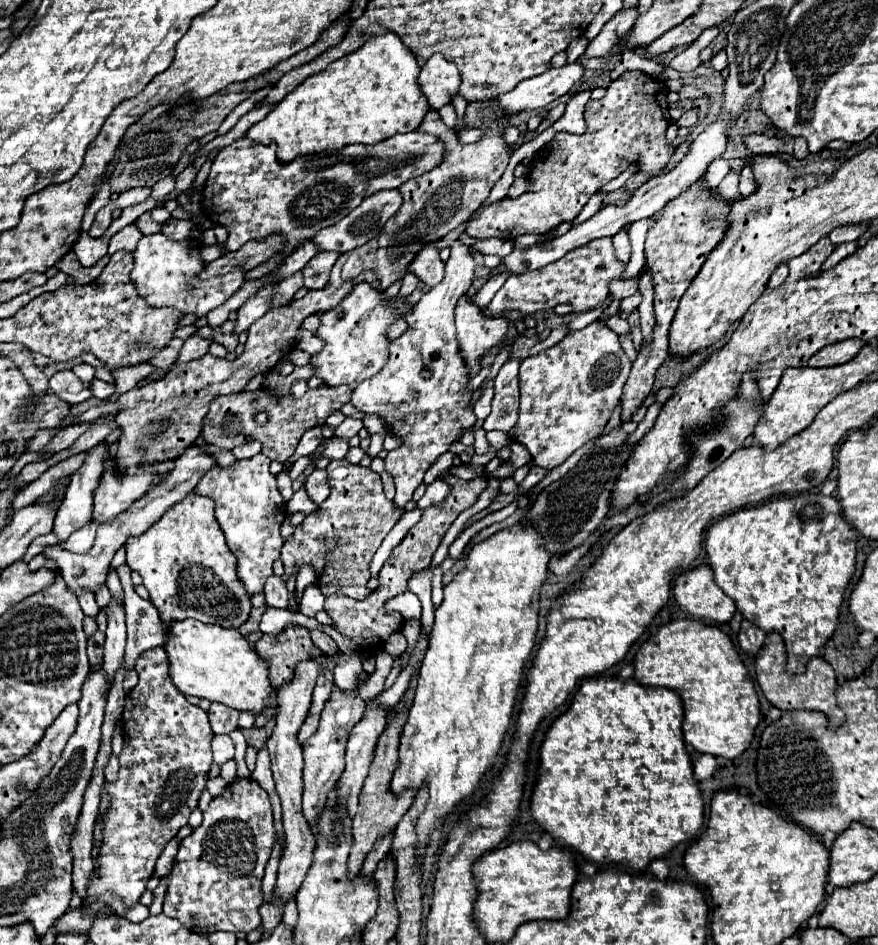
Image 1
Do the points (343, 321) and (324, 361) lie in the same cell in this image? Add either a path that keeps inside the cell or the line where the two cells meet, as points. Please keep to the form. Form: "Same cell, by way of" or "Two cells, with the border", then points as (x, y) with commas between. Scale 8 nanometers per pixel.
Same cell, by way of (330, 359)

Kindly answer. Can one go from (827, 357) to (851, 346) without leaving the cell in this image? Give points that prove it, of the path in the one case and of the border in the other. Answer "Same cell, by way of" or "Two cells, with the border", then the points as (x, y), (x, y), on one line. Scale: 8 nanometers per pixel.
Same cell, by way of (839, 354)

